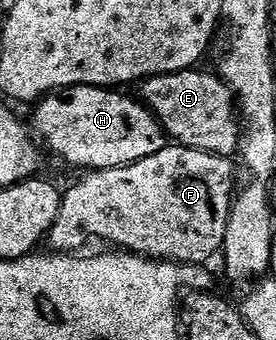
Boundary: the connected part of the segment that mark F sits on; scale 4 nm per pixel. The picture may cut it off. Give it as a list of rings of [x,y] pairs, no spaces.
[[[167,145],[163,149],[159,149],[159,153],[153,154],[152,157],[143,157],[131,165],[82,174],[82,179],[74,187],[68,188],[66,186],[64,188],[61,196],[59,217],[55,217],[55,225],[51,225],[49,230],[48,246],[53,246],[50,248],[57,253],[77,253],[82,250],[80,247],[84,245],[85,238],[98,239],[101,243],[109,243],[105,245],[108,245],[110,248],[131,251],[134,255],[144,255],[150,259],[175,263],[192,263],[194,265],[208,264],[208,259],[220,252],[223,245],[223,237],[227,233],[227,217],[231,213],[231,205],[233,204],[233,196],[235,194],[235,183],[233,187],[233,163],[234,160],[232,158],[223,155],[207,153],[206,151],[180,145]]]

